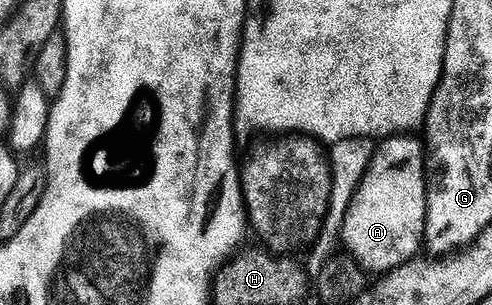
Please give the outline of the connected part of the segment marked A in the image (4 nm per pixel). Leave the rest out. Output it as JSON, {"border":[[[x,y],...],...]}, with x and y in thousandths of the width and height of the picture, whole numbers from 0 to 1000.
{"border":[[[807,443],[778,452],[766,472],[764,505],[744,561],[744,574],[732,603],[732,623],[724,630],[724,649],[715,659],[715,682],[707,689],[703,741],[707,767],[699,790],[709,803],[713,826],[734,859],[758,869],[764,882],[795,889],[827,856],[839,852],[846,830],[866,790],[870,748],[870,692],[874,682],[874,633],[870,646],[870,528],[862,518],[862,475],[846,443]]]}

